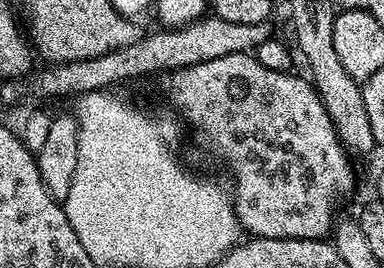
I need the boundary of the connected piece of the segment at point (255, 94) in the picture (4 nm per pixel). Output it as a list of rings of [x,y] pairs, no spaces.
[[[230,53],[214,61],[167,72],[165,79],[168,80],[164,83],[164,91],[172,102],[171,110],[186,127],[188,122],[197,145],[220,159],[228,159],[236,220],[249,236],[324,239],[333,230],[337,218],[336,199],[353,189],[356,175],[351,154],[338,139],[330,115],[326,113],[326,105],[307,78],[299,79],[296,73],[266,69],[252,53]]]

